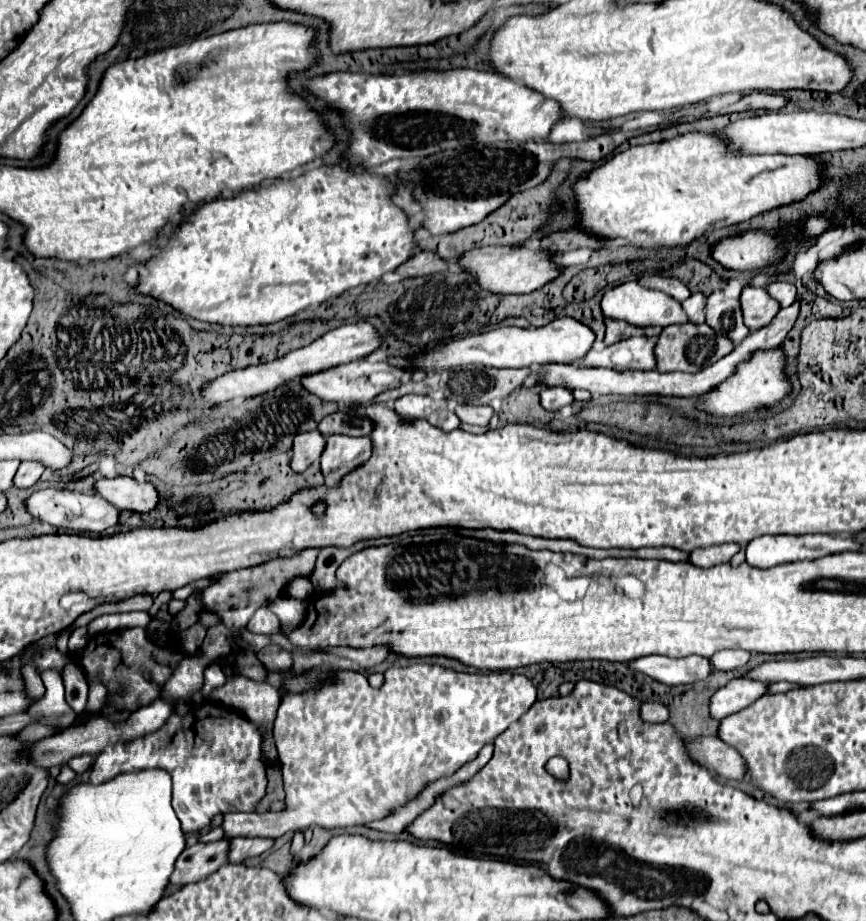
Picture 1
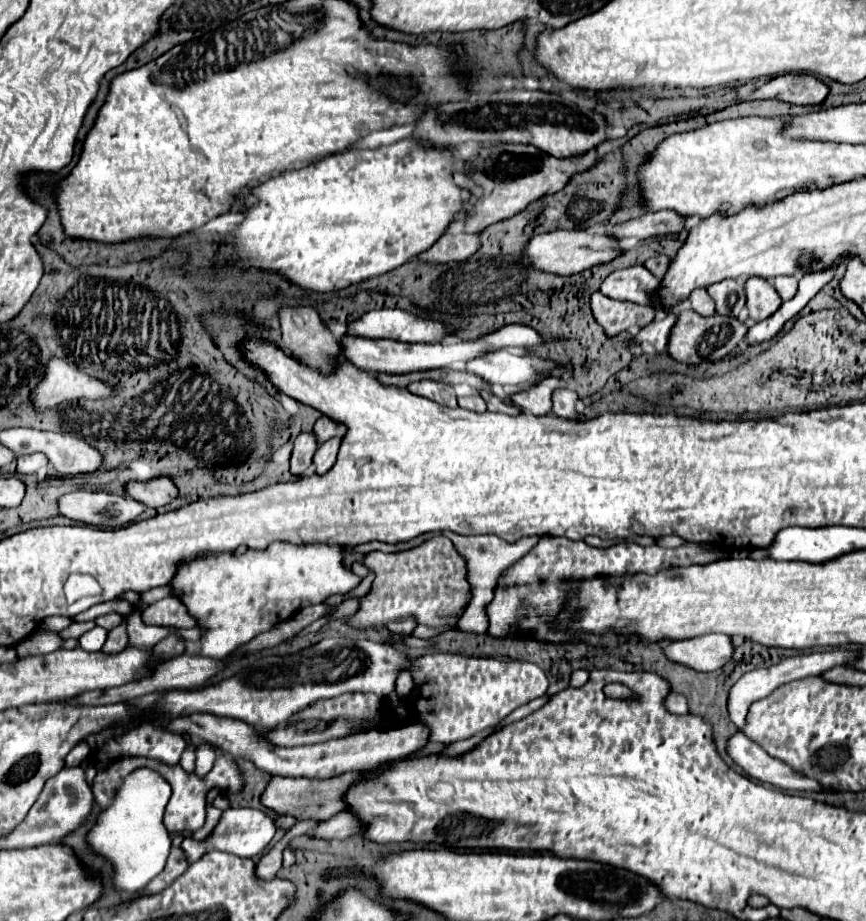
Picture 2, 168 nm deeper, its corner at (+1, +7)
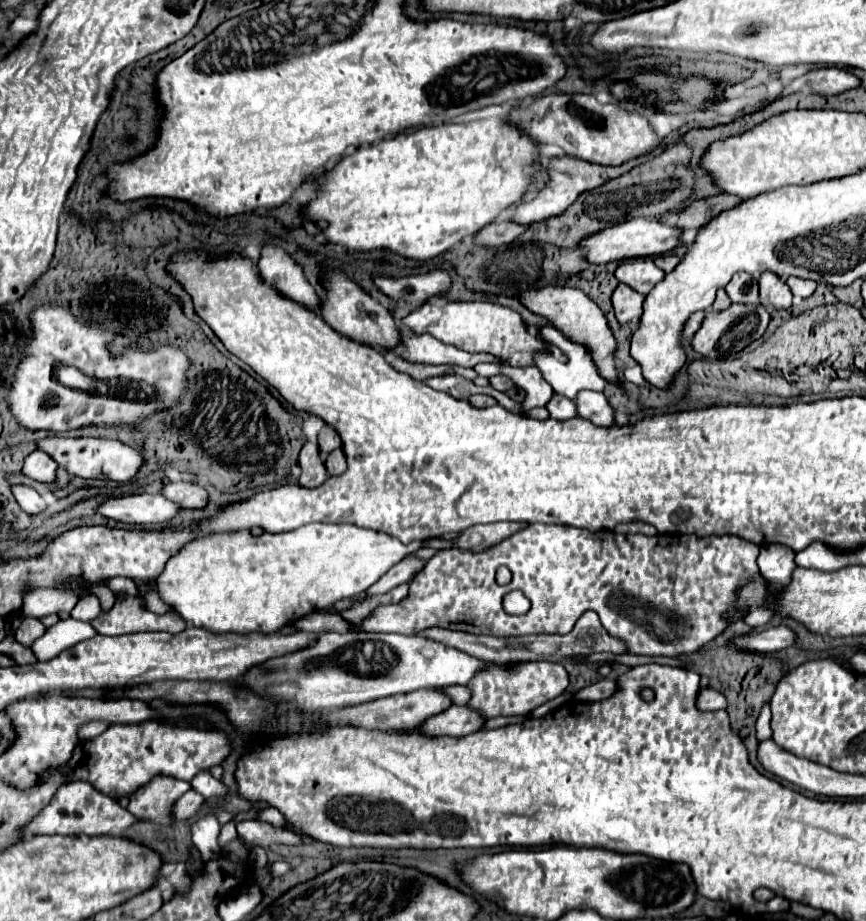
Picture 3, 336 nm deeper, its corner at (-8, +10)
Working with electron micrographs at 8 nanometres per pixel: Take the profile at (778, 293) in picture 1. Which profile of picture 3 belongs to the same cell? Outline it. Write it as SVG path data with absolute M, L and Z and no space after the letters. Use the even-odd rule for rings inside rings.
M794 276L788 278L788 286L790 286L792 294L798 296L798 298L808 298L808 296L812 296L814 290L816 290L816 282L804 280L804 278L794 278Z

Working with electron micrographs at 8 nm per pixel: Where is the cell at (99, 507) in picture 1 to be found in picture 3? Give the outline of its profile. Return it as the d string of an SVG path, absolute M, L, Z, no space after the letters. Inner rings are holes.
M136 494L136 496L120 496L108 498L100 506L100 514L124 524L140 524L140 526L158 526L162 522L172 520L182 506L170 502L162 494Z

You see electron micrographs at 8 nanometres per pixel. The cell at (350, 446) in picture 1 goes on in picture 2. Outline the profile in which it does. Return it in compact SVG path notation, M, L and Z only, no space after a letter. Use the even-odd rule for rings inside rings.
M331 437L329 441L325 441L325 443L319 445L319 449L317 449L315 457L313 457L315 473L323 475L323 473L327 473L335 465L335 457L337 457L339 445L341 445L341 439L339 437Z

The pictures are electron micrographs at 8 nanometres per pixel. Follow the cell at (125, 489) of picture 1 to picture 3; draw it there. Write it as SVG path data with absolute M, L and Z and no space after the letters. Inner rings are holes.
M180 482L180 484L168 484L162 494L178 504L182 504L184 508L192 508L192 510L200 510L208 504L208 492L196 484L190 482Z

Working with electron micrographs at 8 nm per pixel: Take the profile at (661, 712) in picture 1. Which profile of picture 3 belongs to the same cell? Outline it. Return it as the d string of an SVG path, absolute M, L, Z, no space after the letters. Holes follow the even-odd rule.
M704 688L698 694L698 708L700 710L726 710L726 698L718 694L714 688Z

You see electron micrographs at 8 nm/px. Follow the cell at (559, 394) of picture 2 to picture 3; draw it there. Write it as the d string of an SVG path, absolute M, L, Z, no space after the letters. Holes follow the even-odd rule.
M584 390L576 398L576 408L578 416L590 420L596 426L612 426L614 422L614 408L608 404L606 396L600 392L590 392Z

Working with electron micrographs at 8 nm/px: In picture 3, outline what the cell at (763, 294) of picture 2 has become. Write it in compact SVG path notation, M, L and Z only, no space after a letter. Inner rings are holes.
M764 272L760 276L760 302L764 306L774 308L790 308L792 306L792 292L784 280L780 280L774 272Z

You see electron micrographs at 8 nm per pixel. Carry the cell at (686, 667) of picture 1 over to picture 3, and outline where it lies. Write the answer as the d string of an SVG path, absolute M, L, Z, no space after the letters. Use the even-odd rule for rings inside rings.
M780 624L774 628L768 628L756 636L738 636L734 642L744 650L756 650L756 652L778 652L784 648L790 648L796 644L796 634Z

